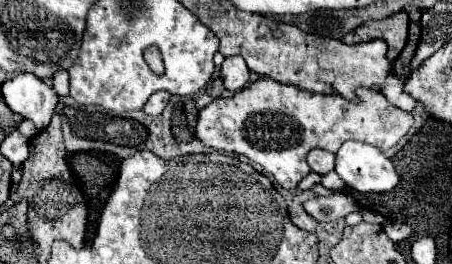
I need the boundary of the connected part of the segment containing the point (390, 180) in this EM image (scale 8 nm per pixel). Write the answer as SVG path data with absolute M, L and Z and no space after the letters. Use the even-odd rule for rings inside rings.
M346 141L336 153L336 173L342 181L360 193L384 193L396 187L400 181L392 161L376 147Z

